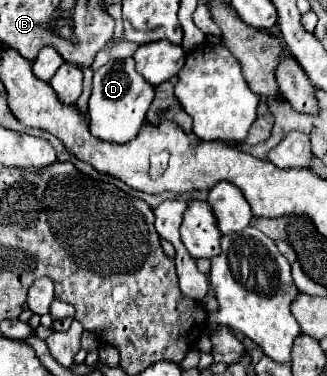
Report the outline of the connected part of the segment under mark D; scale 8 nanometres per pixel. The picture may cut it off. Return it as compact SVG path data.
M133 58L109 60L93 76L93 94L89 98L89 132L107 142L125 144L135 138L145 124L145 114L153 102L155 88L135 70Z

